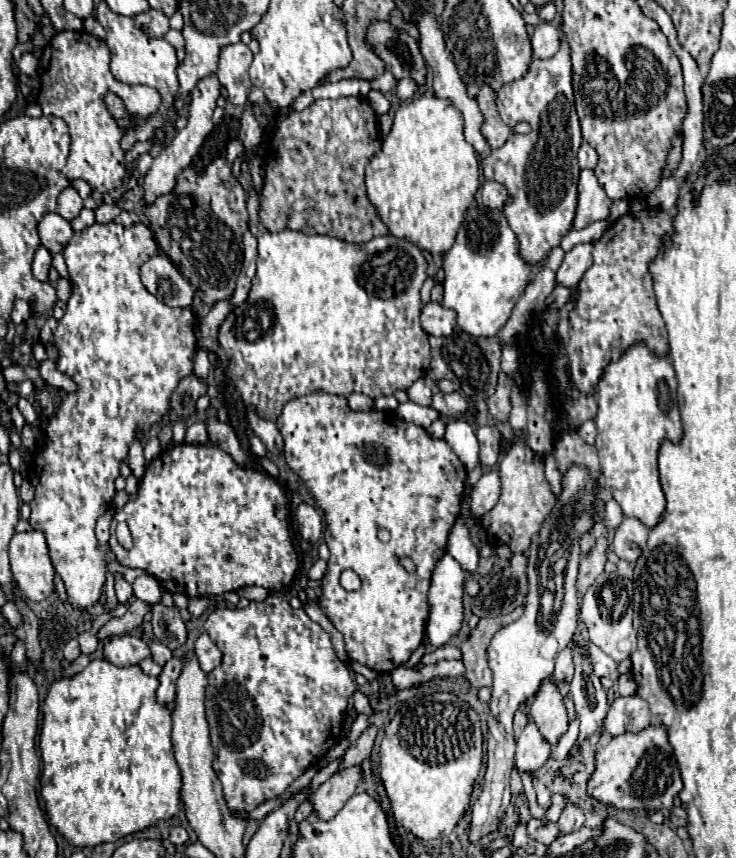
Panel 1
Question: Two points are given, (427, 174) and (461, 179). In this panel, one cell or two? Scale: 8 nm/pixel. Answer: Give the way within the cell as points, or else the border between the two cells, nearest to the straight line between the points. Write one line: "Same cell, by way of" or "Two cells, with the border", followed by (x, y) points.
Same cell, by way of (446, 169)

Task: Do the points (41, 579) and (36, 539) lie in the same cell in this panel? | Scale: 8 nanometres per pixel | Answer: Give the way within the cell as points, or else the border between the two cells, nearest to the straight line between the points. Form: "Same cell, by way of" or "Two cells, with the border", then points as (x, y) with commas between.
Same cell, by way of (37, 578), (37, 567)

